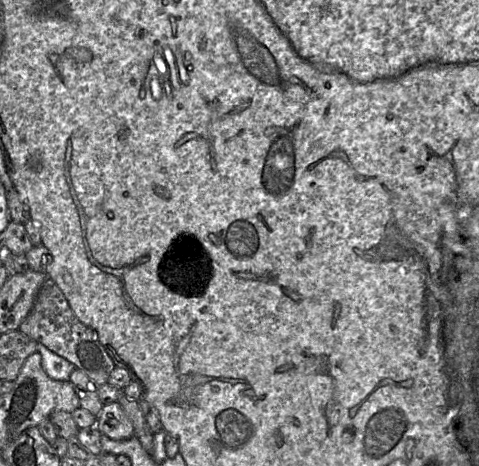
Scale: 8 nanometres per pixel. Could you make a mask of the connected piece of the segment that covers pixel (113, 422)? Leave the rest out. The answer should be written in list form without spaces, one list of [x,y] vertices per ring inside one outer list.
[[[118,401],[103,406],[97,416],[97,426],[112,440],[127,440],[134,436],[134,426]]]

